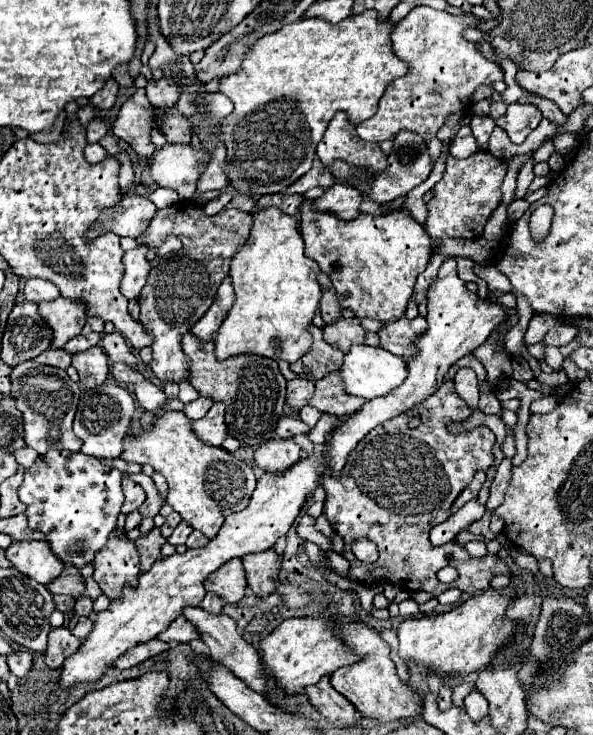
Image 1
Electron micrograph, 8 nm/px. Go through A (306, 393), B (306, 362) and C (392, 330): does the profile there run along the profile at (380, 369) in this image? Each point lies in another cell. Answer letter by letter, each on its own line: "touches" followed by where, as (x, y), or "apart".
A: apart
B: touches (340, 363)
C: touches (389, 351)

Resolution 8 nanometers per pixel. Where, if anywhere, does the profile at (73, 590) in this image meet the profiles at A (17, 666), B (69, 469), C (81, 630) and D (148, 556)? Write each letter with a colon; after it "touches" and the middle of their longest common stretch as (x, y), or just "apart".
A: apart
B: touches (73, 566)
C: apart
D: apart

